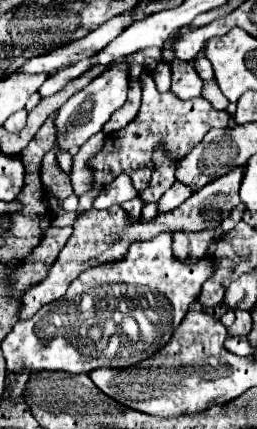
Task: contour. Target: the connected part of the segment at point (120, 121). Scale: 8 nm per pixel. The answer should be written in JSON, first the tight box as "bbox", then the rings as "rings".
{"bbox":[111,79,141,131],"rings":[[[129,79],[129,97],[127,97],[127,103],[117,111],[113,113],[111,117],[111,131],[117,131],[121,127],[125,127],[129,121],[133,121],[133,117],[137,115],[139,111],[139,105],[141,105],[141,81],[139,79]]]}

